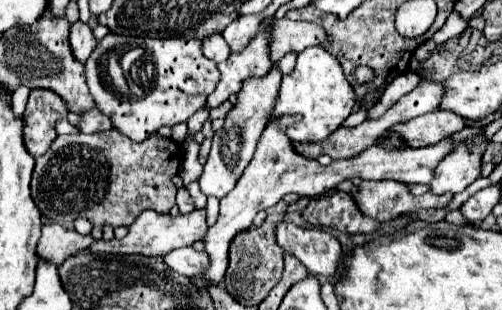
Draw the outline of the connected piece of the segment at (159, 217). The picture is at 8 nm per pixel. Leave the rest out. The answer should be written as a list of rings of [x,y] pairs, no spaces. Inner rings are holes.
[[[145,210],[137,222],[133,222],[129,234],[123,240],[97,240],[89,252],[99,252],[99,254],[143,254],[143,256],[165,256],[175,248],[191,246],[193,242],[201,240],[207,234],[207,210],[193,210],[187,216],[169,216],[169,214],[159,214],[155,210]]]

